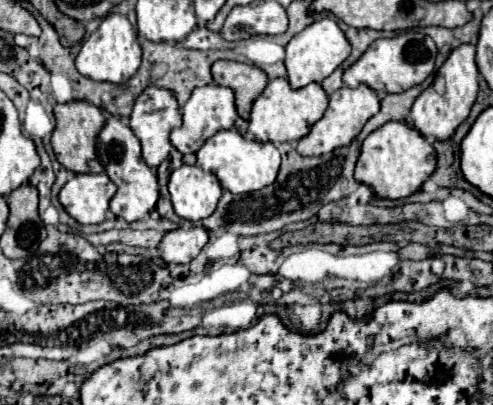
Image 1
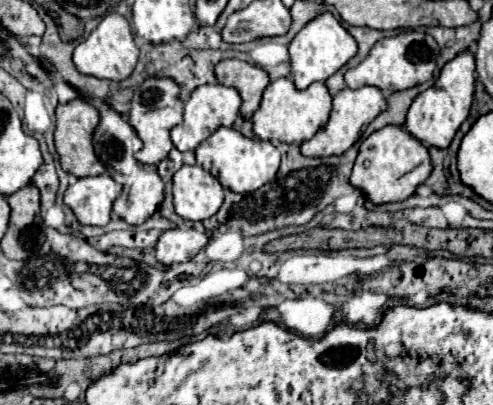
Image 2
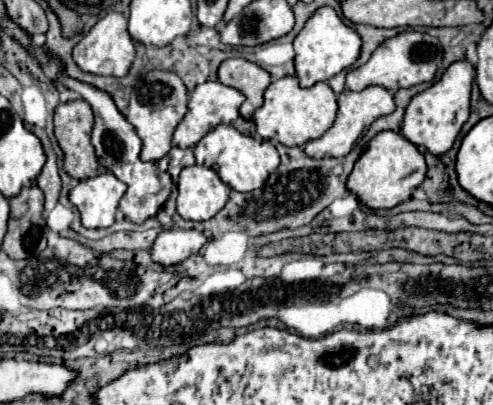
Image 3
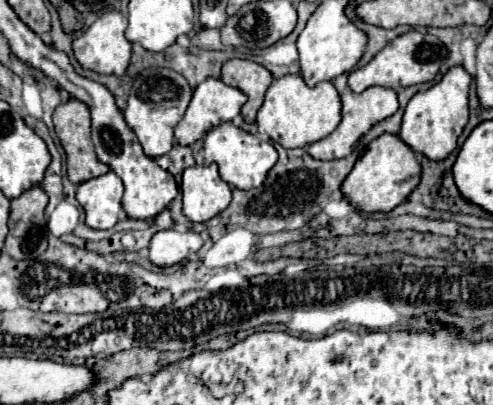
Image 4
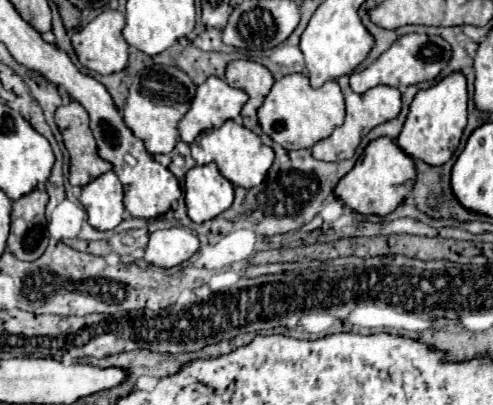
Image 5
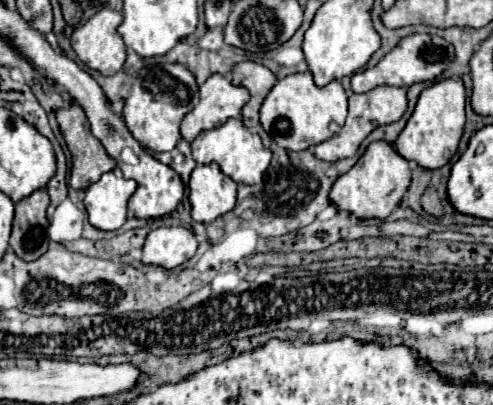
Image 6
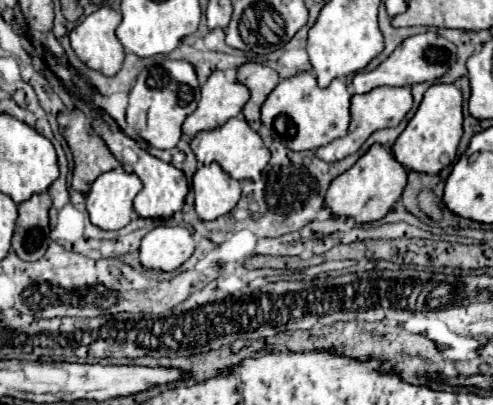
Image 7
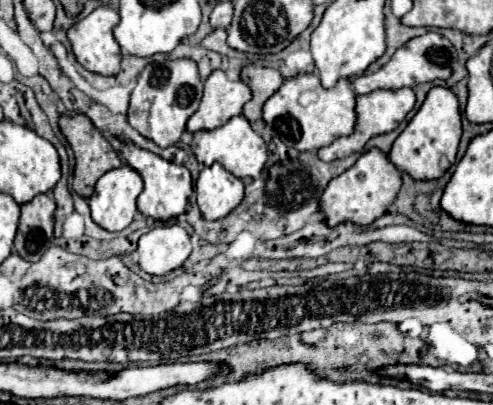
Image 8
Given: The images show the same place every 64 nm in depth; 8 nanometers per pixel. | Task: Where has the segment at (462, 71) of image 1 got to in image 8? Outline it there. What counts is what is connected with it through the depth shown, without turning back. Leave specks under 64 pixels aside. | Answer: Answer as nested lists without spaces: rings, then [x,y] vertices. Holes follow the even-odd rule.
[[[434,86],[428,94],[416,116],[408,122],[402,134],[396,138],[390,150],[390,160],[396,168],[408,172],[416,180],[434,180],[440,178],[456,160],[456,150],[462,136],[460,104],[458,96],[450,88]]]

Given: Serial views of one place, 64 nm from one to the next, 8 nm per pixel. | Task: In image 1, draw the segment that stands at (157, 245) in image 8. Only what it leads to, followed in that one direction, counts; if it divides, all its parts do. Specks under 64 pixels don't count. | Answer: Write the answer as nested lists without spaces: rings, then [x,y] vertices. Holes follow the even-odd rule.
[[[202,226],[176,228],[172,232],[166,232],[166,236],[160,242],[162,260],[174,264],[188,264],[192,258],[200,254],[206,242],[208,242],[208,232]]]

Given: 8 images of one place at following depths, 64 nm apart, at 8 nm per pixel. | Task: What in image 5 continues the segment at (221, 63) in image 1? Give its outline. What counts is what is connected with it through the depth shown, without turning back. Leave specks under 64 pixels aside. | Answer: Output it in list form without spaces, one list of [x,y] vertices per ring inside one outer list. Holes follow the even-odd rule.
[[[234,60],[232,64],[228,64],[224,80],[250,96],[250,100],[242,108],[242,118],[246,128],[254,128],[258,124],[256,110],[262,106],[266,94],[274,84],[270,70],[252,60]]]

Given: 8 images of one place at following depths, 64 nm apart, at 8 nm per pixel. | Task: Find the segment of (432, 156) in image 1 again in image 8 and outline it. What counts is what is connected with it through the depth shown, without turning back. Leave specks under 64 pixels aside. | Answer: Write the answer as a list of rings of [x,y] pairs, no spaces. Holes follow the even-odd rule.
[[[372,148],[364,152],[350,170],[330,180],[328,188],[320,198],[320,210],[326,214],[328,226],[336,226],[348,220],[358,226],[368,226],[376,218],[386,214],[388,206],[396,200],[400,186],[402,186],[400,170],[388,160],[388,154],[380,152],[378,148]]]

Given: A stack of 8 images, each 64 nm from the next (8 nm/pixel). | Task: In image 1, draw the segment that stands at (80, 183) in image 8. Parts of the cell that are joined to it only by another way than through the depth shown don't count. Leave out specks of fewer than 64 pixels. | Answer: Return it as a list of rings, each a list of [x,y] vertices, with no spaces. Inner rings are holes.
[[[72,100],[66,104],[56,104],[54,116],[56,116],[56,128],[52,132],[52,148],[58,162],[76,174],[84,174],[84,172],[98,174],[100,170],[94,170],[96,168],[96,138],[100,134],[100,128],[104,128],[106,124],[104,112],[90,102]]]

